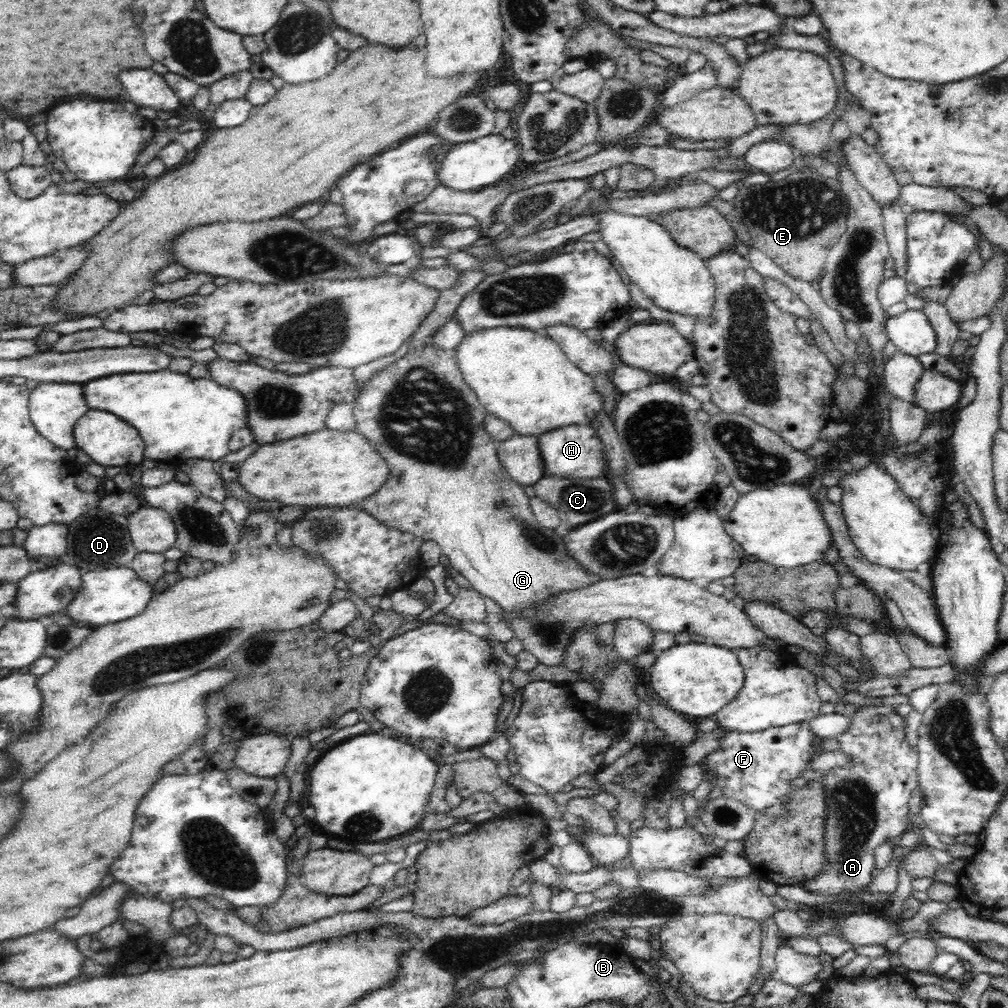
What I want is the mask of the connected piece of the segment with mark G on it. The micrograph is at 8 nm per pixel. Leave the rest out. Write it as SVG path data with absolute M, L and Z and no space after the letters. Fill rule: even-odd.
M430 344L424 350L420 350L420 352L408 351L400 360L393 364L388 364L386 368L382 368L370 380L365 382L359 390L358 398L352 404L352 413L354 413L353 417L356 421L354 430L360 432L364 438L368 438L376 446L376 450L380 452L380 456L388 462L390 474L388 474L388 480L384 482L384 486L376 494L372 494L370 498L366 498L362 504L350 506L350 508L364 510L364 512L376 518L376 520L392 528L415 534L424 541L434 540L434 542L440 545L441 552L444 556L449 557L450 565L457 571L460 571L460 574L469 580L473 588L483 596L486 596L486 598L491 598L494 602L497 602L498 606L505 613L512 613L514 617L520 617L520 619L530 617L535 612L536 604L542 604L548 596L554 596L558 592L576 590L576 588L586 588L586 586L590 586L590 584L594 584L594 582L598 582L601 579L600 575L584 570L584 566L578 566L578 562L568 554L568 547L564 543L564 536L556 534L555 530L544 527L540 523L533 515L531 506L529 505L529 497L524 491L525 486L513 482L504 467L502 467L497 457L497 442L486 432L484 426L484 417L487 415L487 411L484 409L484 406L480 406L480 401L478 401L476 394L464 382L462 373L458 369L458 363L456 363L456 354L454 351L441 350Z

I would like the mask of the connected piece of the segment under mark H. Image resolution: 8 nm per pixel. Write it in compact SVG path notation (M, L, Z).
M589 424L563 426L537 438L545 476L558 478L606 478L608 474L607 460L603 453L604 446L598 438L596 430Z

